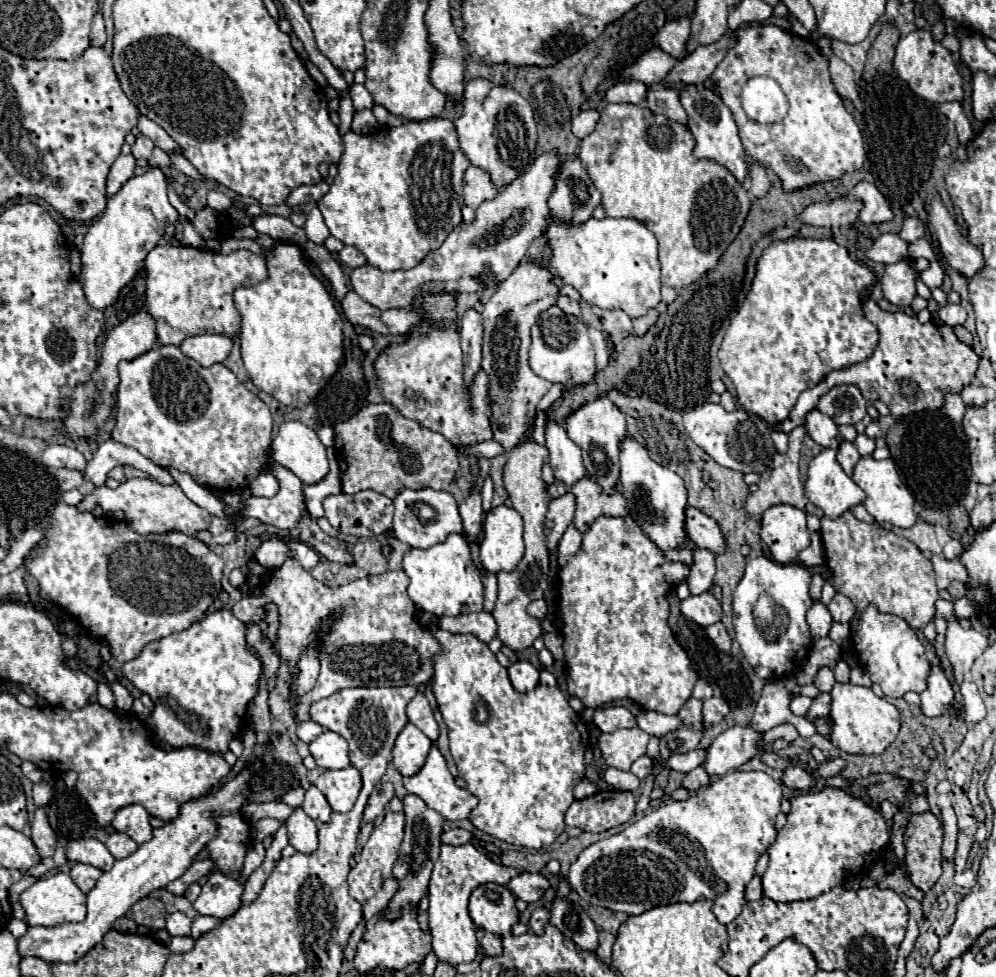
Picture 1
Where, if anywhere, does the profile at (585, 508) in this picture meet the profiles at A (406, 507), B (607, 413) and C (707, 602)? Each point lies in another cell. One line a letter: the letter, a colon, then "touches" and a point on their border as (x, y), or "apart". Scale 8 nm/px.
A: apart
B: touches (601, 485)
C: apart

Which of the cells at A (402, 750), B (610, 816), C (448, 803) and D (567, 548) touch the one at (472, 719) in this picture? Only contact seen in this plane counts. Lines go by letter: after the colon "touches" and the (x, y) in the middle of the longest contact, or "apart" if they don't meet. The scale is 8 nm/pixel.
A: apart
B: touches (567, 811)
C: touches (477, 800)
D: apart

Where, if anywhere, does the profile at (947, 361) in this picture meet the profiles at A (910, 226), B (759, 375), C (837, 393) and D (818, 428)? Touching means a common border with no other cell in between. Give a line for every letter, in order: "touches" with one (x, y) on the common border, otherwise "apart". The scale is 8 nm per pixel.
A: apart
B: touches (840, 368)
C: touches (842, 384)
D: touches (806, 414)

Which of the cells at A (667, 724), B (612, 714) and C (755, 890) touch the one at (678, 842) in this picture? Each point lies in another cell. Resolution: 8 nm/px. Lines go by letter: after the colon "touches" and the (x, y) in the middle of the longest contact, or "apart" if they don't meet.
A: apart
B: apart
C: touches (745, 887)

